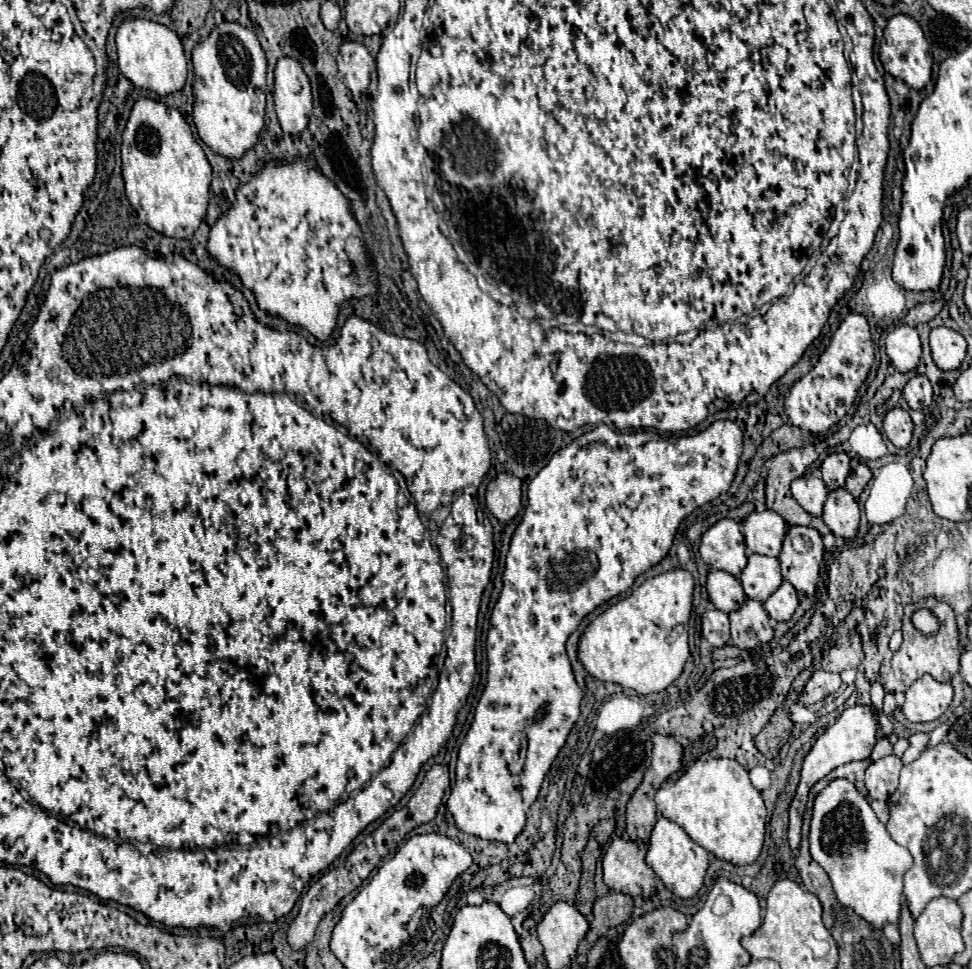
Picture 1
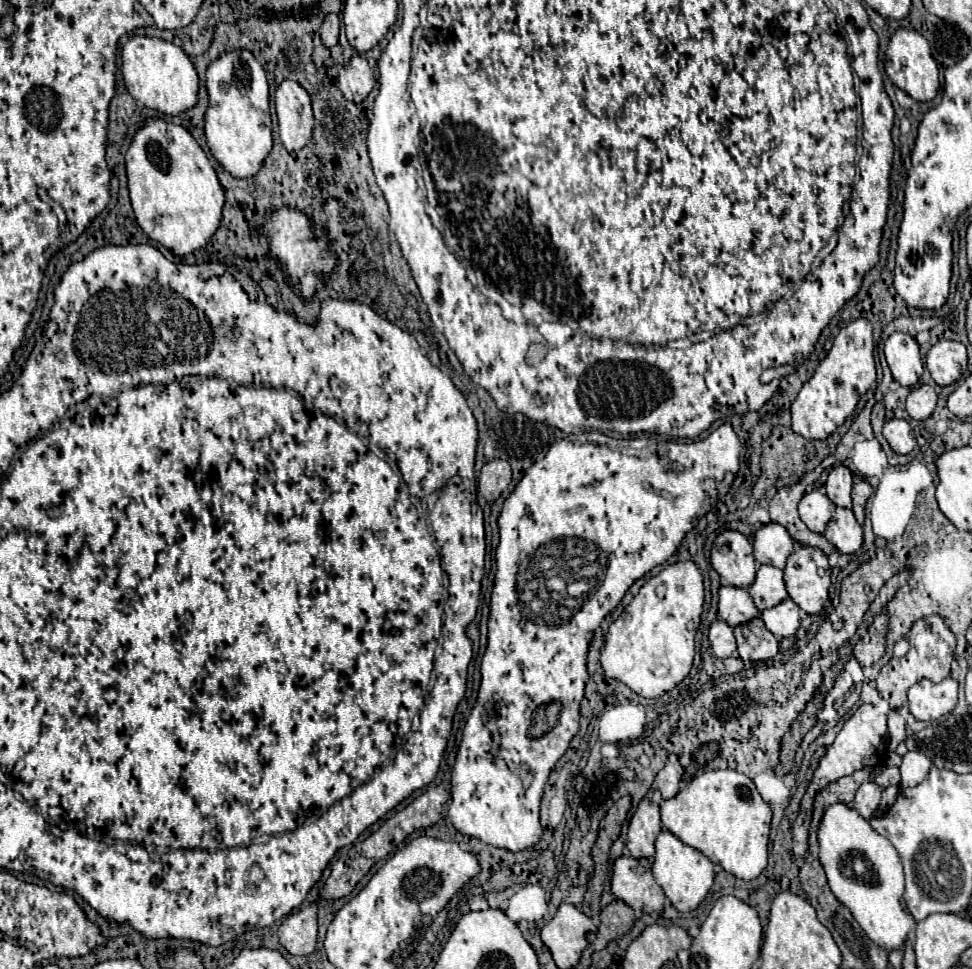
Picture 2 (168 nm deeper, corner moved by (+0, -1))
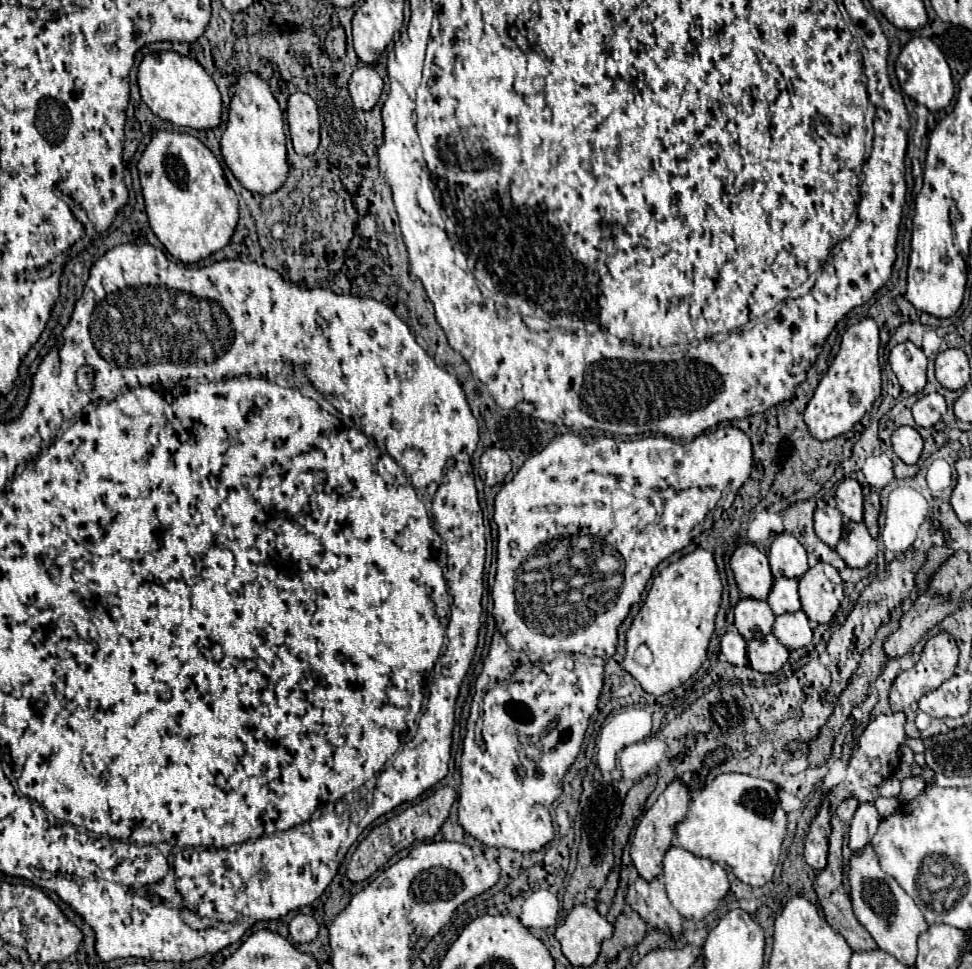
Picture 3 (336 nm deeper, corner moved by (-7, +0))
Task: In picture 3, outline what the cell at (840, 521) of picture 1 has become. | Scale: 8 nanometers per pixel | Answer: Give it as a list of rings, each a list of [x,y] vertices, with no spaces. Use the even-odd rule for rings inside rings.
[[[845,518],[843,534],[835,548],[851,568],[863,568],[877,556],[877,540],[867,532],[863,522]]]

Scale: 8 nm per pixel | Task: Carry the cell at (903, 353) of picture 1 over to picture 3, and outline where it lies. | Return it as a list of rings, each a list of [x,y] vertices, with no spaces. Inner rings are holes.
[[[901,342],[891,348],[889,364],[901,384],[901,388],[909,394],[917,394],[925,388],[925,370],[927,356],[913,342]]]

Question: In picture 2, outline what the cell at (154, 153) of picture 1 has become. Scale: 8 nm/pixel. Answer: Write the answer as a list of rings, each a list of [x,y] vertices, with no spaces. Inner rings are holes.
[[[148,119],[126,153],[126,173],[136,221],[152,241],[184,257],[214,237],[220,227],[224,189],[206,153],[182,125]]]

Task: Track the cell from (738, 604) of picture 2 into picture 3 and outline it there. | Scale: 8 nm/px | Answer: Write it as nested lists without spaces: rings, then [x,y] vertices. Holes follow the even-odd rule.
[[[741,598],[733,608],[733,616],[737,630],[745,640],[765,636],[767,632],[771,632],[775,622],[775,614],[771,612],[769,604],[755,598]]]

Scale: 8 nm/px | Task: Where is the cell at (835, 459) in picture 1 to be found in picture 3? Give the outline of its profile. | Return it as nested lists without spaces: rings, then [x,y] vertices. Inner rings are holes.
[[[847,476],[839,482],[835,492],[835,502],[839,512],[849,520],[855,522],[863,520],[863,492],[861,492],[861,484],[855,478]]]

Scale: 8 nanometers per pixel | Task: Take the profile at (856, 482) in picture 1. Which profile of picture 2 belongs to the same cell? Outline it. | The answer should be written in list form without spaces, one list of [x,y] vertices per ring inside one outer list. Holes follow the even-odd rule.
[[[856,479],[854,489],[852,489],[852,501],[854,501],[852,511],[854,511],[856,519],[860,521],[860,525],[864,525],[864,507],[866,507],[866,501],[870,499],[870,495],[872,495],[870,483],[864,479]]]

